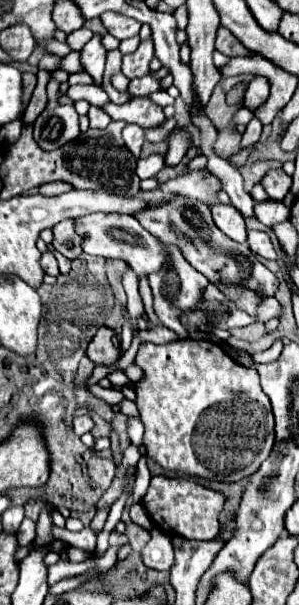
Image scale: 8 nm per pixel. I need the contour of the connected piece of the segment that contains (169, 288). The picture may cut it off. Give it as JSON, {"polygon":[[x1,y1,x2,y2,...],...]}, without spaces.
{"polygon":[[163,244,163,250,167,254,167,264,163,264,163,268,155,274,149,274,149,284,153,290,153,298,155,298,155,314,159,316,159,320,177,334,177,338,187,338,187,330,185,326,179,322,179,314,187,312,191,306,195,306,197,302,201,302,201,288,205,288,205,284,209,284,209,280,197,272,183,256,183,252,175,246,175,244]]}

